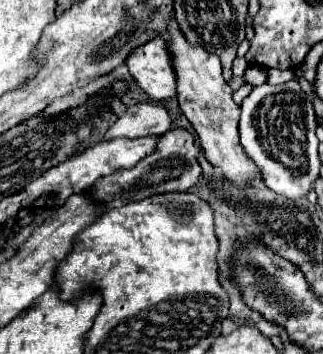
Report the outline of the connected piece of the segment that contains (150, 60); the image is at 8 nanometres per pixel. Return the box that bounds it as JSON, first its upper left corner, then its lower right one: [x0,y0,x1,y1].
[127,36,177,102]

